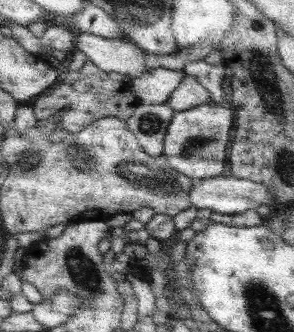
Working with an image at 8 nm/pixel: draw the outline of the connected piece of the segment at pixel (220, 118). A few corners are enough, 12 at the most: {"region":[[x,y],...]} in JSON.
{"region":[[230,102],[175,112],[168,165],[191,180],[222,176]]}

